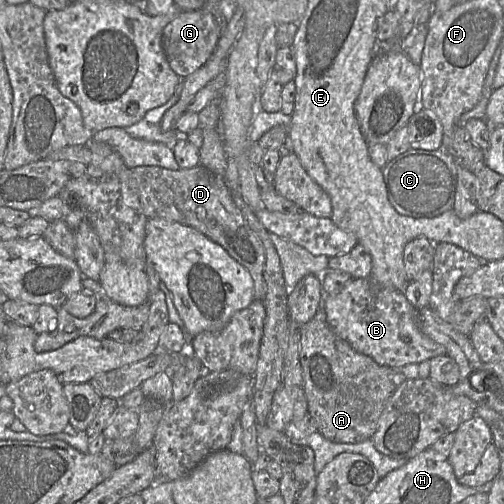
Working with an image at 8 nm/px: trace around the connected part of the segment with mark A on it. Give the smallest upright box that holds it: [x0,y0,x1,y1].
[299,308,396,443]

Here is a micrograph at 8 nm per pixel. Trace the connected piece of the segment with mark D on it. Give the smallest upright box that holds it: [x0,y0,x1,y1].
[130,164,266,301]

